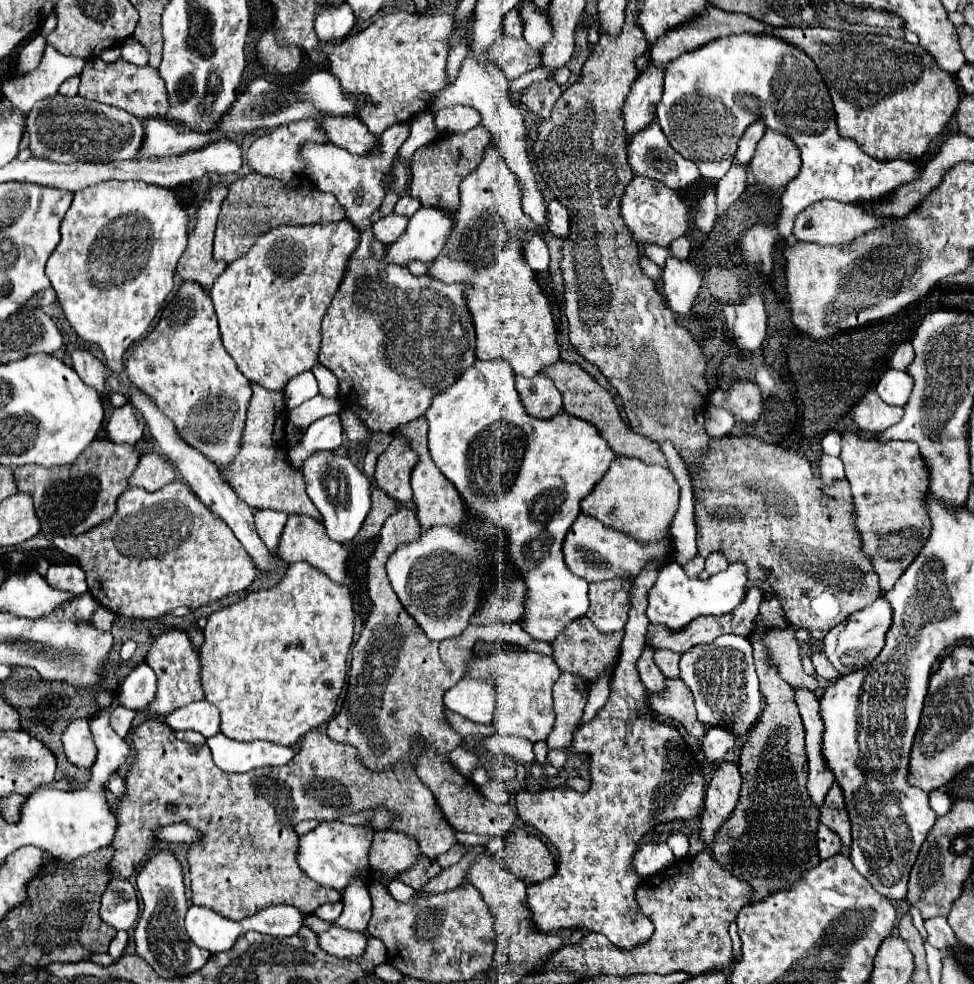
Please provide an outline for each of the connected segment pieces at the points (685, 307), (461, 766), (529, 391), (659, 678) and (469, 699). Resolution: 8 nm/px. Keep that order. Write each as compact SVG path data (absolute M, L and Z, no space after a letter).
M670 256L662 268L662 290L672 312L688 316L700 292L702 274L692 260L676 260Z
M456 748L456 750L452 750L452 752L448 754L448 758L450 758L450 762L454 764L454 768L460 770L460 774L464 774L464 776L468 776L468 778L470 778L470 774L472 774L474 766L478 766L476 756L474 756L472 752L468 752L466 748Z
M536 374L532 378L514 376L522 406L534 418L552 418L562 412L562 394L548 376Z
M644 646L642 654L640 654L638 662L636 662L636 670L638 670L638 674L640 674L642 684L644 684L648 690L658 692L658 690L662 690L662 686L666 686L666 684L664 684L666 678L664 678L664 674L660 672L660 668L658 668L654 662L646 662L646 646Z
M462 678L444 694L444 704L448 710L472 722L492 724L496 710L494 678Z

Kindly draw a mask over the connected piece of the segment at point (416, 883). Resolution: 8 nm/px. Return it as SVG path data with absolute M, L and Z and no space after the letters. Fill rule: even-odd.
M421 856L416 860L414 866L410 866L410 868L404 870L404 872L400 872L396 878L402 880L404 884L412 886L414 890L420 890L430 878L434 878L436 874L440 874L443 870L437 862L432 861L436 860ZM426 866L428 866L428 868L426 868Z

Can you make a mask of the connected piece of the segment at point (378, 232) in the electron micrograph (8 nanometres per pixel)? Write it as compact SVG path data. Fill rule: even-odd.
M388 214L372 224L374 238L380 244L390 244L390 242L394 242L394 238L398 238L398 234L402 234L402 230L406 228L406 222L408 222L408 218L402 218L398 214Z

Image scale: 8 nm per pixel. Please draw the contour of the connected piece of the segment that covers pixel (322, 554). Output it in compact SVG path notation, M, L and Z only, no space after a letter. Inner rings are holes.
M290 514L288 516L288 522L286 522L284 532L282 532L282 542L280 542L280 548L278 548L278 556L287 564L298 562L298 560L306 560L314 568L318 568L320 572L330 576L334 582L350 584L350 578L346 574L346 560L348 560L346 548L342 544L326 538L322 522L312 518L312 516L304 516L304 514Z

